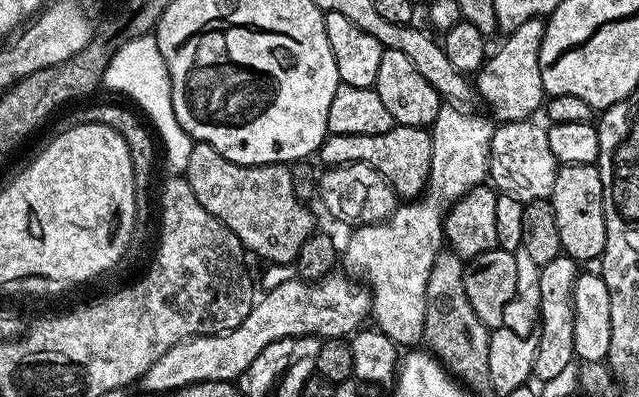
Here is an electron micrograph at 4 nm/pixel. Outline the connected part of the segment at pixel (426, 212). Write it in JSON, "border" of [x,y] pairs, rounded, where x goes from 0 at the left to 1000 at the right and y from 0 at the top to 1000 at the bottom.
{"border":[[[709,259],[692,262],[687,290],[678,302],[674,332],[674,421],[671,461],[664,489],[651,501],[623,514],[606,554],[585,567],[562,567],[554,574],[549,612],[537,640],[537,668],[554,700],[563,703],[581,741],[581,809],[588,826],[617,859],[623,874],[646,874],[665,846],[665,756],[668,753],[668,703],[674,673],[693,632],[693,569],[703,524],[725,491],[731,491],[745,466],[761,463],[765,441],[765,373],[775,322],[773,307],[740,285],[726,285],[726,272]]]}

